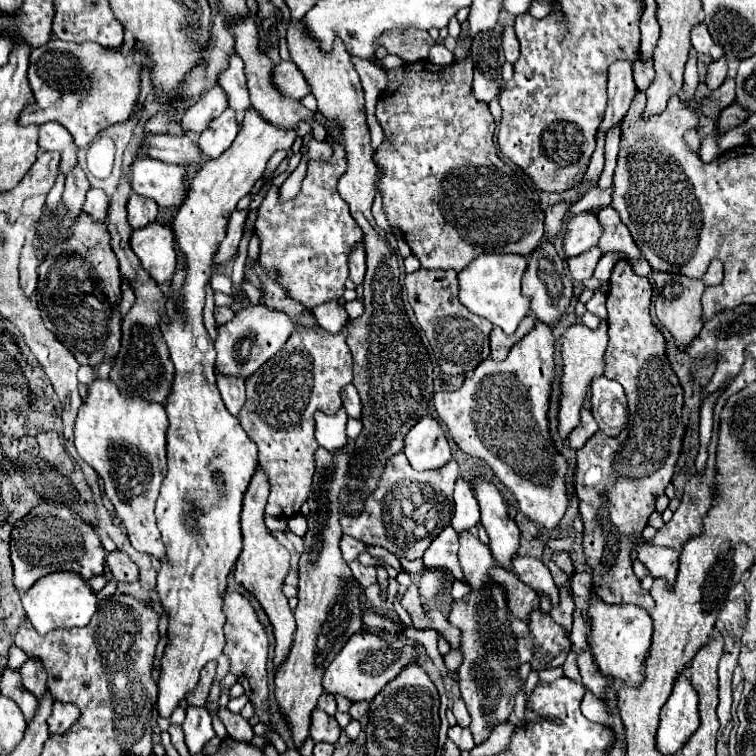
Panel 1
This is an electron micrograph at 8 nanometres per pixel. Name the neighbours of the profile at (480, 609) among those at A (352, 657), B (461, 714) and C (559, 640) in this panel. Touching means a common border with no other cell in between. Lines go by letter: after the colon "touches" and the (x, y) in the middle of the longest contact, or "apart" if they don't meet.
A: apart
B: touches (467, 710)
C: touches (517, 651)

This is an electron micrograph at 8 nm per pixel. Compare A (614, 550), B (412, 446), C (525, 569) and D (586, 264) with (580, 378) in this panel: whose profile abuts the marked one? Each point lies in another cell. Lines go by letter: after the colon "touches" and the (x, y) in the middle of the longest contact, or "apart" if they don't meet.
A: touches (607, 346)
B: apart
C: apart
D: apart

